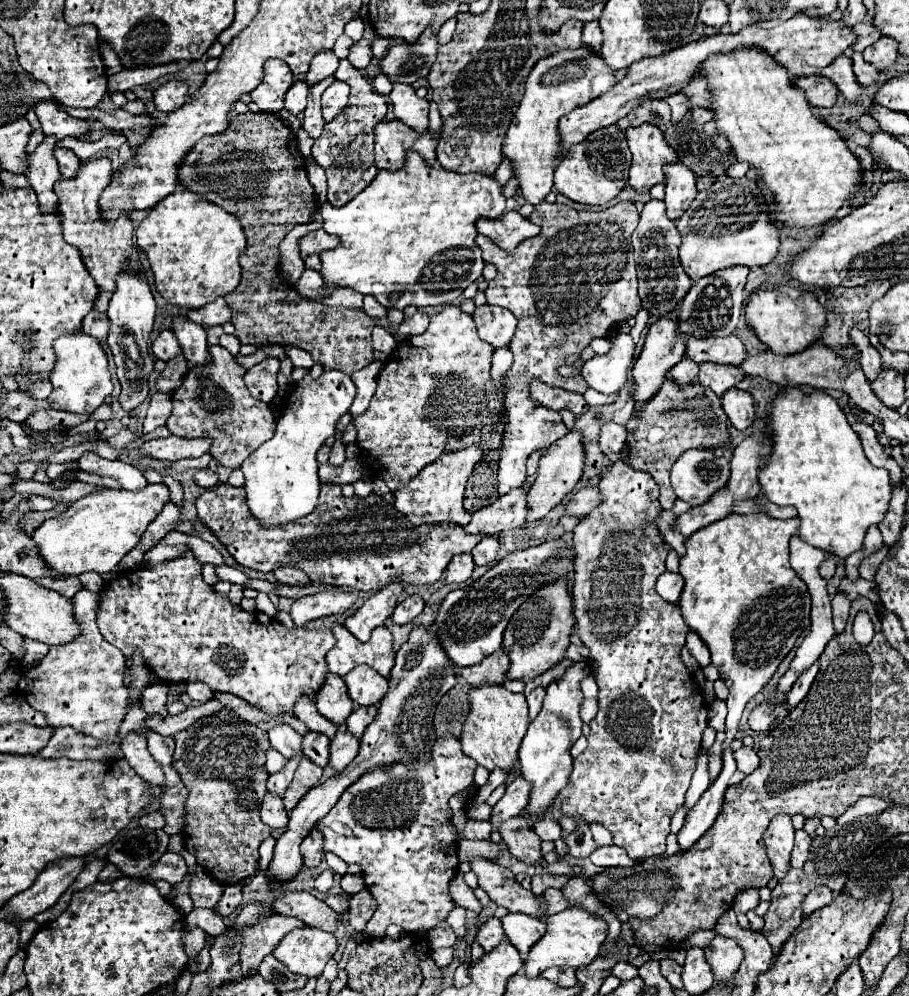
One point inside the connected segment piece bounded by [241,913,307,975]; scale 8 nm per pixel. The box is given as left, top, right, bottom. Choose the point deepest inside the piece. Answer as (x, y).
(261, 940)

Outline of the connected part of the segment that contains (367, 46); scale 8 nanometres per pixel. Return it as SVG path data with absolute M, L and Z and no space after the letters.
M365 23L365 33L363 33L363 39L361 41L355 41L351 47L349 47L349 61L357 67L357 69L365 69L369 63L371 63L371 43L373 39L377 37L375 29Z

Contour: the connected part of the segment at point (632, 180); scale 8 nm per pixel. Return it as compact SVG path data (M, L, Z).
M643 123L625 131L633 163L629 169L629 185L633 189L649 191L655 183L665 183L663 165L677 161L677 151L665 141L657 125Z

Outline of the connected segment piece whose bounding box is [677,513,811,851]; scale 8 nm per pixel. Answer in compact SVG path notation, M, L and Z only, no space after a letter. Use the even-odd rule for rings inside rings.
M767 513L737 515L699 529L685 541L687 553L679 561L679 573L685 579L679 607L683 621L695 631L711 651L711 663L719 669L729 687L727 721L723 741L723 769L719 777L701 795L685 825L677 833L681 851L693 847L719 817L725 801L725 789L737 771L731 743L737 735L741 713L749 699L759 693L773 677L783 657L793 649L799 635L809 627L811 597L805 581L791 569L789 541L797 533L799 517L773 519Z

